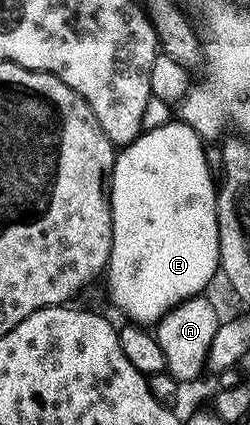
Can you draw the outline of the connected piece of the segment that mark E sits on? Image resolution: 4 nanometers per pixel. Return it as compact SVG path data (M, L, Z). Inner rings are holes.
M174 119L168 125L159 125L156 129L148 128L140 133L138 139L133 143L122 146L115 154L115 166L111 172L109 182L109 192L111 194L111 214L113 215L113 247L111 248L111 258L107 261L105 278L111 284L111 297L115 300L115 305L123 313L128 313L132 322L143 327L154 326L167 314L175 305L179 305L185 299L198 297L204 292L203 289L211 280L215 273L220 272L219 268L219 224L217 223L217 181L206 165L205 151L203 150L205 141L195 132L192 125L183 124L182 120Z

